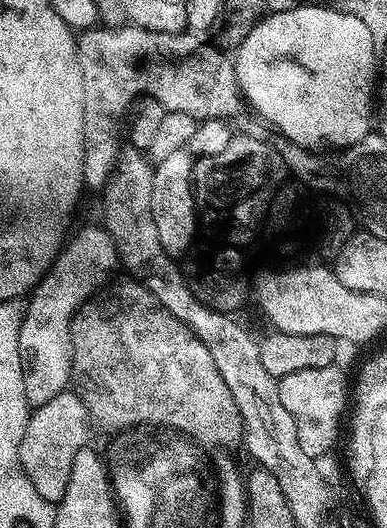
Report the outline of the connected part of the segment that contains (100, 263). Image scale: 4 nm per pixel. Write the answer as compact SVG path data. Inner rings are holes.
M103 226L84 227L67 240L52 268L31 292L20 330L26 401L35 409L69 390L72 382L72 314L97 290L96 282L117 266L116 246ZM73 238L73 239L72 239ZM96 287L96 288L95 288ZM32 299L32 300L31 300Z

